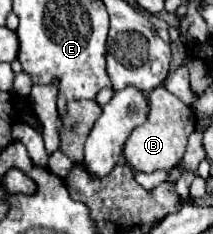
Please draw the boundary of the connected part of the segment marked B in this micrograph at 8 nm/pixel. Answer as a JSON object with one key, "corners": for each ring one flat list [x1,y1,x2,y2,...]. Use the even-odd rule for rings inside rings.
{"corners":[[163,85,155,87,149,93,149,113,147,121,139,125,139,129,133,129,131,137,125,141,125,159,133,167,133,171,141,173,153,173,157,169,171,169,175,167,187,147,187,139,195,129,195,113,189,105,183,105,175,95,171,95]]}

